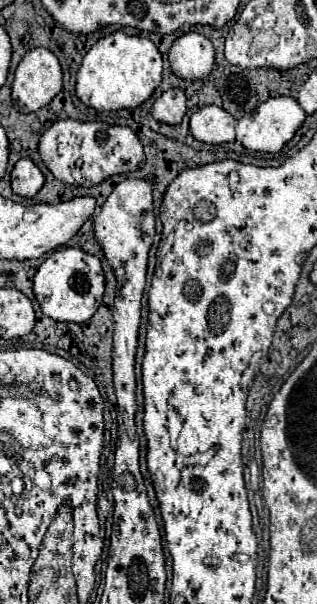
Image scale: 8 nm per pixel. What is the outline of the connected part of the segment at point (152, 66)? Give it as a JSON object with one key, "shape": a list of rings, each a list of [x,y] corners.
{"shape":[[[116,31],[94,43],[82,59],[82,65],[76,75],[76,95],[84,105],[94,107],[98,111],[132,109],[150,99],[160,81],[162,55],[158,47],[146,37]]]}

